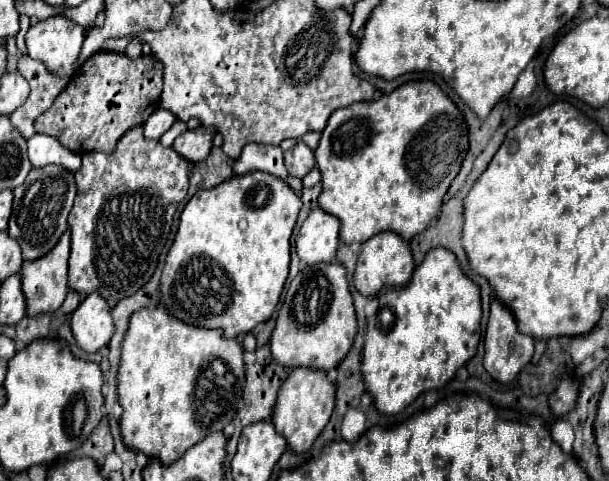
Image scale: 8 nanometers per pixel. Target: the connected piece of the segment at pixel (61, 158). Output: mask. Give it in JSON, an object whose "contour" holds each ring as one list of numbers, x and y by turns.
{"contour":[[34,135,28,139,28,157,34,167,44,165,62,165,68,171,80,169,80,155,68,151,58,139,52,139,48,135]]}

